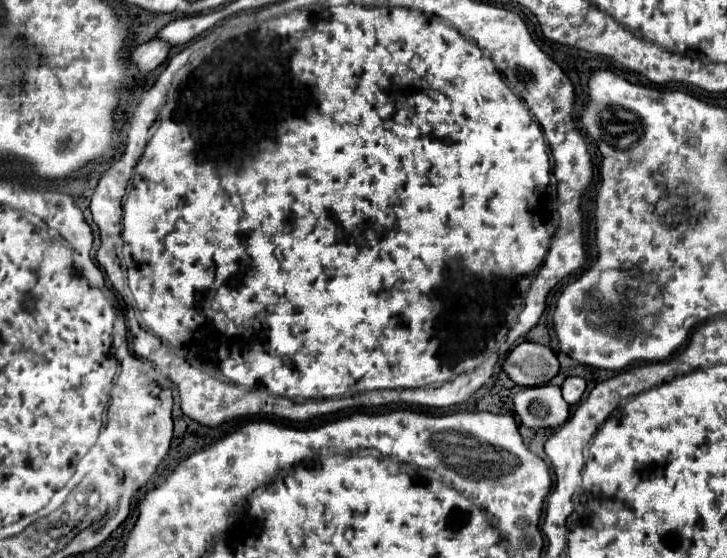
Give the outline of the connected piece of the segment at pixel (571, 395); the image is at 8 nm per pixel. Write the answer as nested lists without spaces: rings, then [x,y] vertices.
[[[570,376],[570,378],[566,378],[564,384],[562,384],[562,396],[564,396],[564,400],[566,400],[568,404],[578,404],[578,400],[580,400],[582,394],[584,394],[584,388],[586,388],[584,378],[580,378],[580,376]]]

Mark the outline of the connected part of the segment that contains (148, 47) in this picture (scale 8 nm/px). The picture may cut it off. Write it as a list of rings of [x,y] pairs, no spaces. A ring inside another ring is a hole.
[[[152,38],[150,42],[140,44],[140,46],[132,52],[132,62],[134,62],[142,72],[150,72],[150,70],[158,68],[158,66],[166,60],[170,48],[172,48],[170,44],[158,40],[158,38]]]

